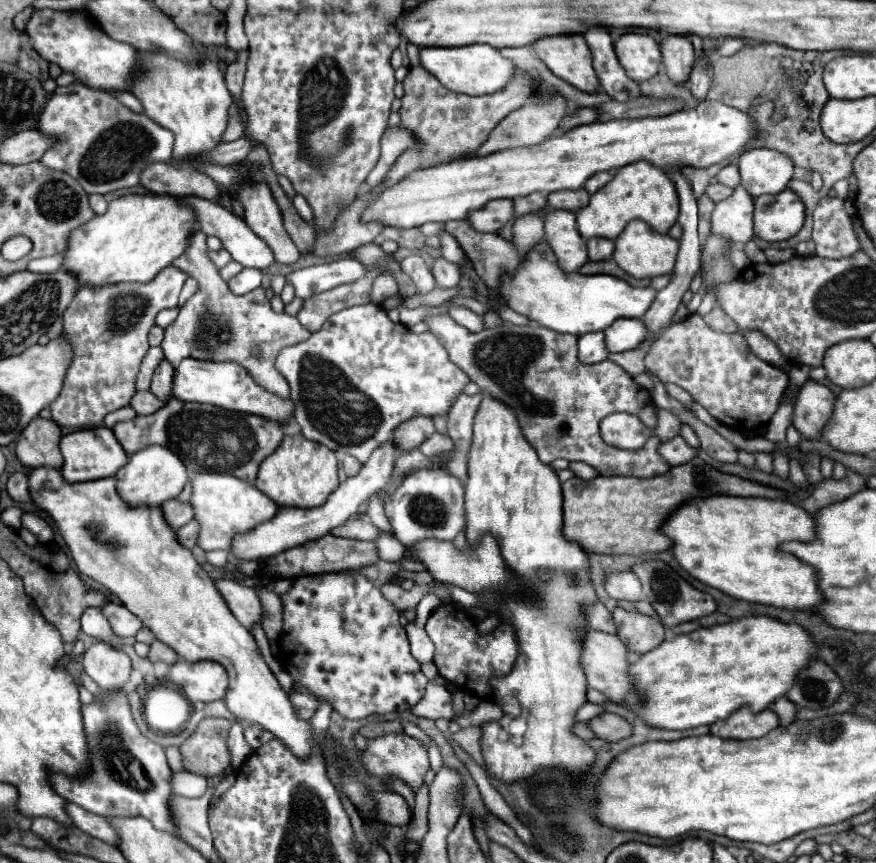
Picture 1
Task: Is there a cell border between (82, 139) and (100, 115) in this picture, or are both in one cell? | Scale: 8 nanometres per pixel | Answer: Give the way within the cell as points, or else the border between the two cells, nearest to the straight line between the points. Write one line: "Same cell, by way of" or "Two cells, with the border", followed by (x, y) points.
Same cell, by way of (96, 131)

